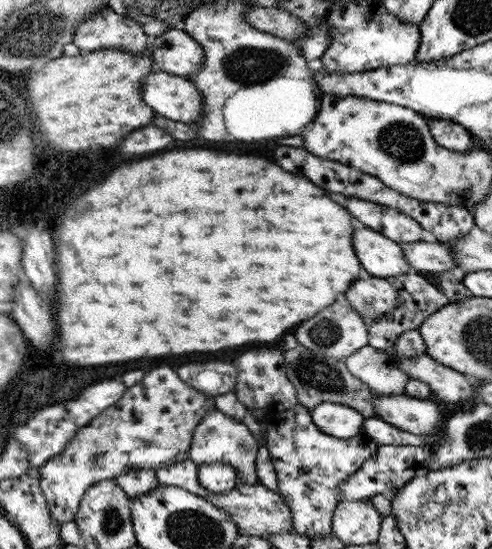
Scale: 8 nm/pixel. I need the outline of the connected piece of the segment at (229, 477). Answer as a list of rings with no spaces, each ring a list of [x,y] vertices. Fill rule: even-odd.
[[[226,462],[202,464],[198,468],[198,479],[213,494],[223,494],[240,486],[236,468]]]

